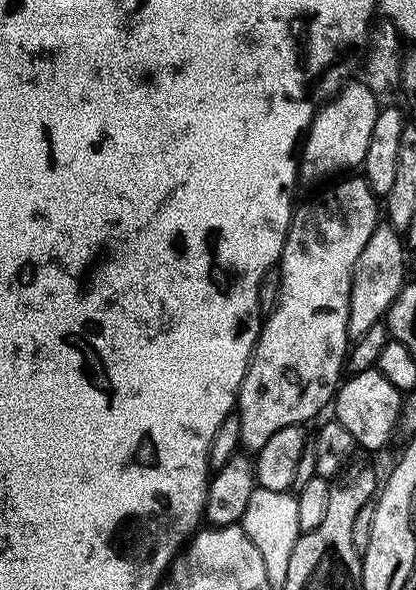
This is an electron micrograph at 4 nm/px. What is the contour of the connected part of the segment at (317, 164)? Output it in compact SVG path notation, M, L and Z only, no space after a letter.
M356 80L345 86L312 121L312 128L307 131L302 157L298 162L299 177L320 182L323 178L335 179L359 171L366 160L370 136L374 136L374 124L378 124L381 109L381 99L363 81Z

